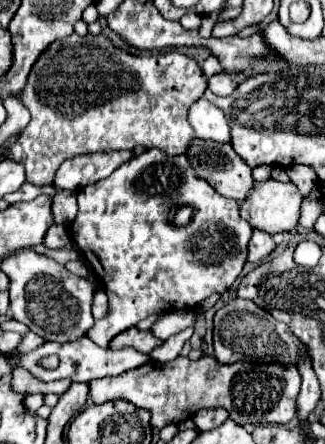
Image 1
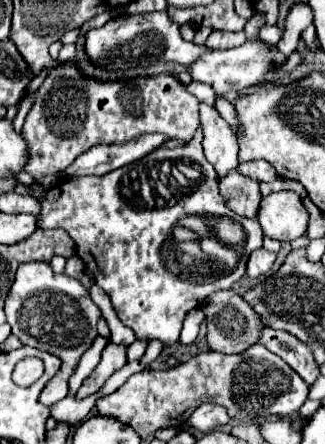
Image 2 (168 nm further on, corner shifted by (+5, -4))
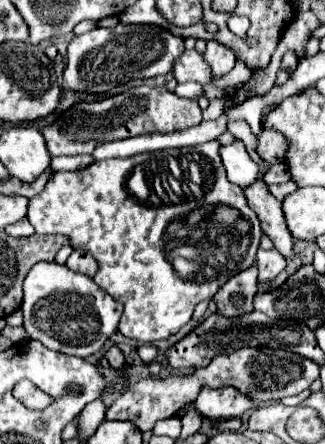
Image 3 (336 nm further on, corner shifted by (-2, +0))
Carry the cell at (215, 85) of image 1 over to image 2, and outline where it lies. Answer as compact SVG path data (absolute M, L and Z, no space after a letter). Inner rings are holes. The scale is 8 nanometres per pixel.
M217 97L217 101L215 101L215 107L217 107L217 111L219 111L219 115L229 123L229 125L233 125L235 123L235 109L233 109L233 105L231 105L231 101L229 99L225 99L225 97Z

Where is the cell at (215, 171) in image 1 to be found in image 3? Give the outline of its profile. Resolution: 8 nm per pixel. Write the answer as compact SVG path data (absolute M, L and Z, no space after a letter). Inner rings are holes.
M256 181L254 185L250 185L246 189L246 197L260 219L262 231L272 239L274 247L286 259L290 259L294 255L294 251L292 251L294 239L288 231L288 225L286 225L286 219L282 213L282 203L272 197L272 193L268 191L268 185L264 181Z

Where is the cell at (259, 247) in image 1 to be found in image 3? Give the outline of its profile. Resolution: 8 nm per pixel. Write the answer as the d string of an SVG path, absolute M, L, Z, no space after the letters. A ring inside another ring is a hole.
M276 249L258 251L258 271L260 271L258 281L262 281L262 283L272 281L278 273L284 271L284 267L286 267L286 261L284 261L284 257L280 257L280 253L276 253Z

